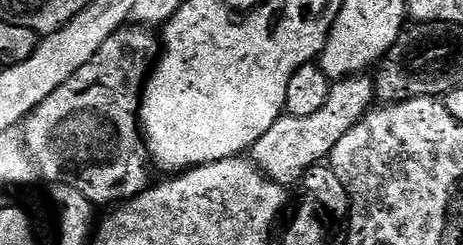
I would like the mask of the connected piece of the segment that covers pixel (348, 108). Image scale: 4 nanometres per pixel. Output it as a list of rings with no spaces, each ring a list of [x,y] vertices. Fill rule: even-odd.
[[[357,75],[335,82],[330,99],[326,99],[326,107],[322,107],[322,111],[315,115],[279,117],[274,127],[270,127],[270,131],[266,131],[266,135],[262,135],[262,139],[252,145],[251,160],[276,184],[285,187],[291,187],[295,181],[297,184],[307,169],[331,158],[334,147],[338,147],[338,139],[342,139],[346,131],[368,116],[375,97],[376,87],[371,76]]]

